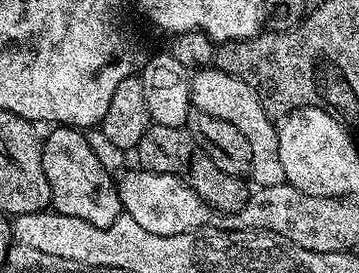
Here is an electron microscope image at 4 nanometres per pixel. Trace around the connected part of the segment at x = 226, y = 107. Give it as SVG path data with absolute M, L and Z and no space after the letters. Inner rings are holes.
M203 66L196 72L199 73L191 76L191 107L205 110L205 114L213 114L213 118L225 118L225 122L231 122L233 126L237 126L237 130L241 130L241 134L245 134L249 150L253 150L250 183L261 188L284 183L285 170L281 167L279 153L279 129L276 121L271 121L274 119L264 108L258 94L242 78L223 72L220 68Z

